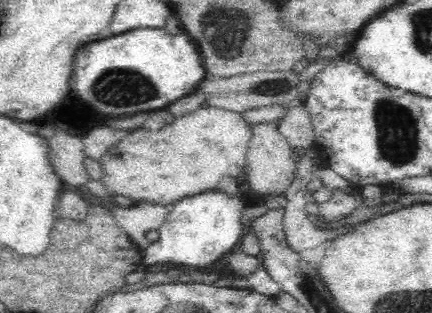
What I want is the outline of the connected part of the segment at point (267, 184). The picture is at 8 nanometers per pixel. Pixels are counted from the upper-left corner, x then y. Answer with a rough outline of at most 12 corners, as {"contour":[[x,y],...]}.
{"contour":[[272,121],[247,123],[246,175],[259,197],[288,193],[296,157]]}

